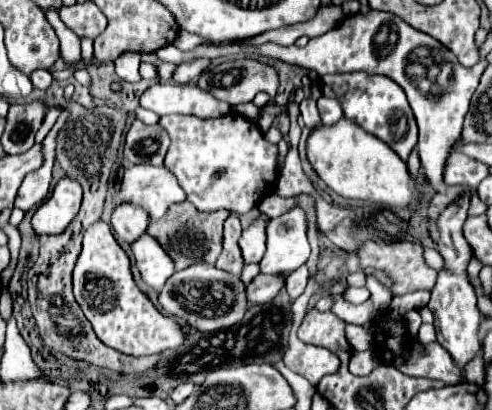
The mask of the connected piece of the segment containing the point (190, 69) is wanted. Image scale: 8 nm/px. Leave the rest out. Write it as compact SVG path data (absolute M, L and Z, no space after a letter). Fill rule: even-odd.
M198 59L198 61L182 63L182 65L176 67L172 81L176 81L176 83L192 83L192 81L196 81L202 75L204 69L208 69L208 65L210 65L208 59Z

